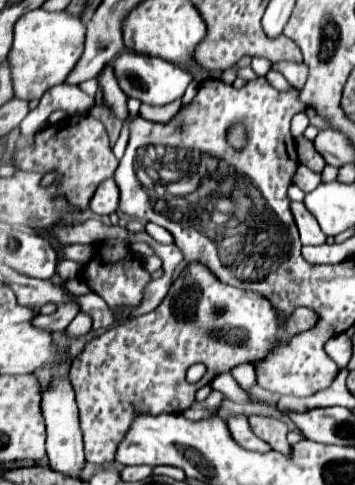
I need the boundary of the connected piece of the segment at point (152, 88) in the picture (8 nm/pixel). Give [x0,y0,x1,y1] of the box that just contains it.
[115,54,191,106]

